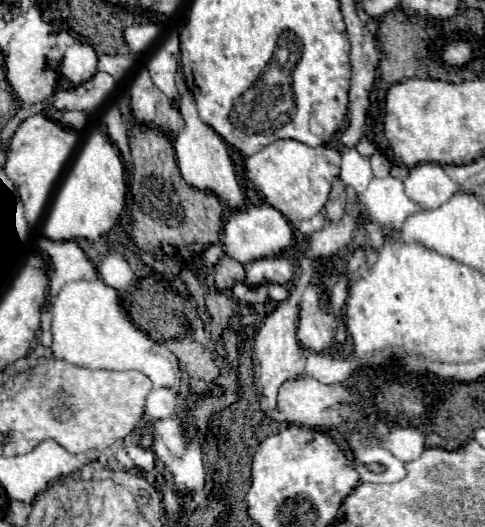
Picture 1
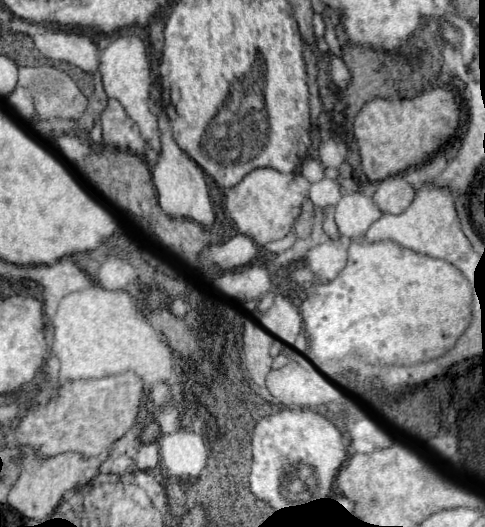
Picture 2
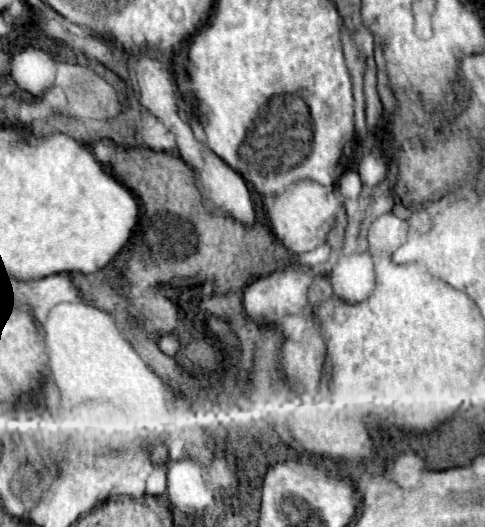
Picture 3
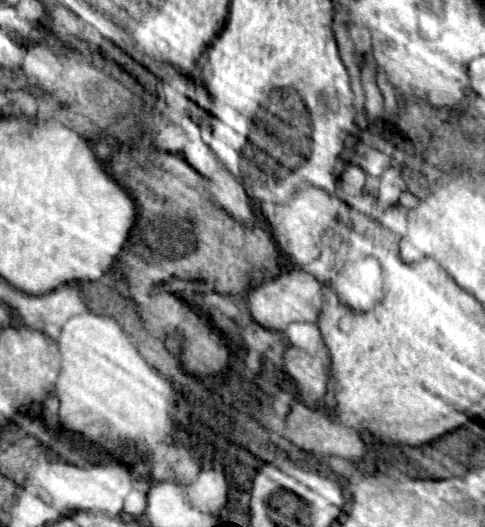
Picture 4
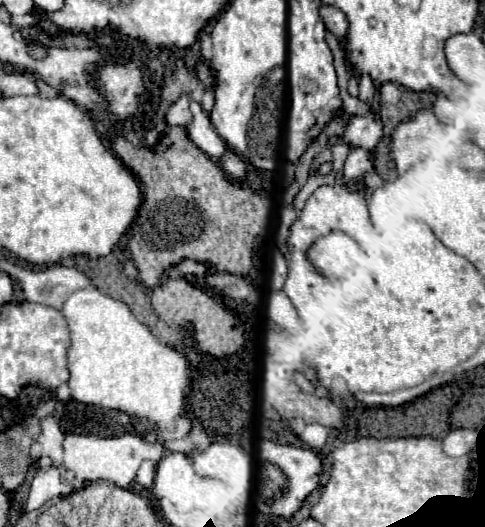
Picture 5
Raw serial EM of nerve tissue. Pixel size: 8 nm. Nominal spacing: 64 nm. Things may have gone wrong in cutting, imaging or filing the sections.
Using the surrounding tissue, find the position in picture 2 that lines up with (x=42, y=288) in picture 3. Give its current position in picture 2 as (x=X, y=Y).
(x=47, y=280)

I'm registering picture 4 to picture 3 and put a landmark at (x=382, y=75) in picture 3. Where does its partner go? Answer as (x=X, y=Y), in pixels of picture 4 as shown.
(x=384, y=71)

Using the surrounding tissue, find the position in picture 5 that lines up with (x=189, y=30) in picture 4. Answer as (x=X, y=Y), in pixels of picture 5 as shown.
(x=188, y=2)

